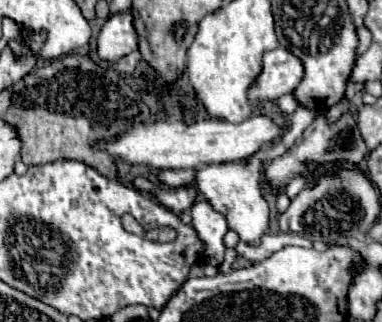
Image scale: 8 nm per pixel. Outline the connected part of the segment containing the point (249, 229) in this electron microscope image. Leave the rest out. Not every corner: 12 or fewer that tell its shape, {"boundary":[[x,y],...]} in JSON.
{"boundary":[[263,156],[207,164],[197,188],[239,240],[269,230],[261,196]]}

